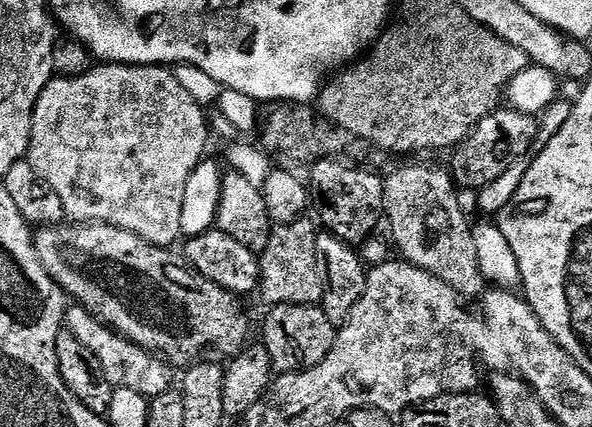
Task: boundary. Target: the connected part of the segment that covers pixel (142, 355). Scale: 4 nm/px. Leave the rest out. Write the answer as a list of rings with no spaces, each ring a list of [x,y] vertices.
[[[81,305],[71,306],[67,310],[64,321],[73,335],[84,342],[88,349],[92,349],[96,353],[96,357],[105,371],[106,380],[108,380],[111,387],[117,390],[134,391],[147,399],[171,390],[173,384],[171,383],[172,373],[169,367],[160,360],[163,358],[118,334],[117,331],[112,330],[110,326],[96,317],[89,309]]]

